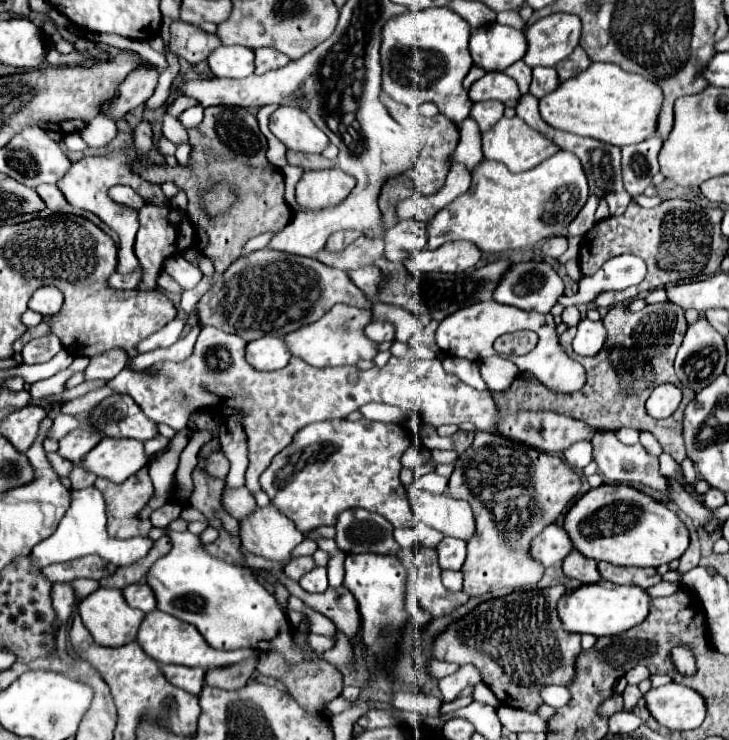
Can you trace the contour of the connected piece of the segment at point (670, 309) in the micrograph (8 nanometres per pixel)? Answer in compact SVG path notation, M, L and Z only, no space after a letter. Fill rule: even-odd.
M670 301L658 303L658 305L646 305L646 307L644 307L642 311L638 311L638 313L630 313L626 307L614 307L614 309L608 311L608 315L602 319L602 323L604 323L604 327L606 327L606 341L604 341L602 351L598 351L598 353L592 355L592 357L580 357L580 355L576 355L576 353L568 347L568 337L564 335L564 349L568 351L568 355L570 355L574 361L578 361L578 363L586 369L586 385L584 385L580 391L574 391L574 393L570 393L570 395L566 395L566 393L554 393L554 391L548 391L548 389L542 391L542 383L540 383L536 377L530 377L530 375L524 375L524 373L522 373L522 375L518 375L518 377L514 379L514 383L512 383L506 391L502 391L502 393L492 393L494 403L496 403L496 409L498 409L502 415L510 415L510 413L518 413L518 411L552 411L552 413L560 413L560 415L566 415L566 417L572 417L572 419L580 419L580 421L584 421L588 427L592 427L594 431L618 431L618 429L622 429L622 427L632 427L632 429L636 429L636 431L650 431L650 433L654 433L654 437L662 443L664 451L670 453L678 463L682 463L684 457L686 457L686 447L684 447L684 437L682 437L682 419L684 419L684 409L686 409L686 405L694 399L694 391L690 391L688 387L682 387L682 383L680 383L678 377L674 375L674 367L672 367L672 365L674 365L676 351L678 351L678 347L680 347L680 343L682 343L682 339L684 339L686 329L688 329L688 323L686 323L686 319L684 319L684 309L678 307L678 305L674 305L674 303L670 303ZM660 383L676 383L676 385L682 387L682 391L684 391L684 399L682 399L678 411L676 411L672 417L668 417L668 419L652 419L652 417L646 413L646 409L644 409L644 403L646 403L646 399L650 397L652 389L654 389L656 385L660 385Z

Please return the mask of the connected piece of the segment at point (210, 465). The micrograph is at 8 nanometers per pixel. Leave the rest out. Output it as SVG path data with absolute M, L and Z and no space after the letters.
M216 451L216 453L210 455L208 459L198 459L198 467L206 469L206 471L208 471L210 475L214 475L214 477L226 479L228 469L230 469L230 463L228 463L228 459L222 455L222 451Z

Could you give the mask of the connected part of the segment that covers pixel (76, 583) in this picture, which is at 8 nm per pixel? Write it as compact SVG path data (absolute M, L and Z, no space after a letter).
M74 579L72 587L76 591L76 603L82 601L86 595L90 595L92 591L96 591L100 587L100 583L96 579Z

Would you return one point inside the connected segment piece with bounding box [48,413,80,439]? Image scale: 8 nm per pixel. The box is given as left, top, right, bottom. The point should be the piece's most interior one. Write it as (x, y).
(63, 423)

